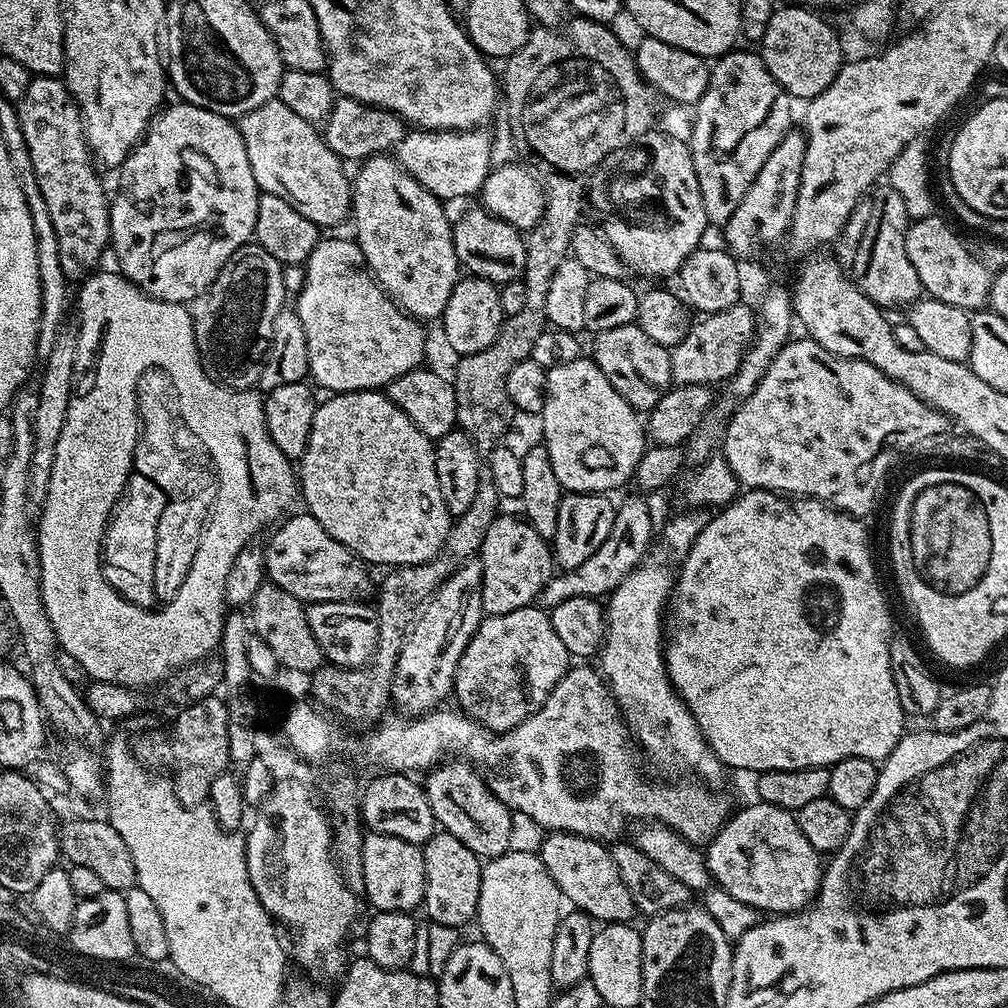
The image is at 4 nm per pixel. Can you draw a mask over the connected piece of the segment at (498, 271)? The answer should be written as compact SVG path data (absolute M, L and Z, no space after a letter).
M483 206L468 208L452 225L452 241L456 257L465 273L489 280L497 286L523 277L526 266L525 237L521 229L491 216Z

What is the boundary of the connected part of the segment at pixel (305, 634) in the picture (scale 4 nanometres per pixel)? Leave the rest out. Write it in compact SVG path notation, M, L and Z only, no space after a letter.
M271 582L258 586L258 594L254 594L250 605L250 627L255 639L270 646L277 665L281 669L286 668L289 673L296 670L314 673L326 664L324 651L314 638L314 630L310 630L308 609L304 601L282 590L282 586Z

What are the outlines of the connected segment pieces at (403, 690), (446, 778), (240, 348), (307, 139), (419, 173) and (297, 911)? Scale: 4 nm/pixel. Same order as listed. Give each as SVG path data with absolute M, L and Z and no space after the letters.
M471 559L433 593L417 615L398 656L392 684L391 703L397 704L405 717L415 718L439 709L443 705L440 703L453 695L458 662L486 615L481 586L480 561Z
M463 758L445 759L423 777L422 787L430 802L437 825L443 831L454 834L462 846L474 850L481 858L500 856L509 851L512 844L512 819L514 813L486 786L480 773Z
M257 242L243 244L233 256L222 266L218 278L198 298L191 301L192 325L196 349L200 355L200 365L206 374L215 382L226 388L248 390L260 379L260 371L264 359L268 356L268 347L272 341L274 318L285 307L284 300L284 271L285 265L270 254Z
M273 98L239 117L238 127L242 142L246 142L246 158L250 158L250 170L254 170L256 185L260 187L261 193L282 198L282 201L288 202L320 230L332 228L335 224L349 219L352 211L352 180L344 173L345 161L341 160L338 154L334 154L330 146L326 146L317 125L306 122L306 118L298 118L298 114L290 110L290 106L283 104L279 98Z
M484 126L462 132L408 130L395 146L394 159L440 201L460 200L463 196L475 197L492 171L491 140L492 133Z
M279 781L267 797L255 809L256 821L246 832L246 866L250 874L250 886L258 894L258 902L271 914L273 921L289 924L296 931L296 960L315 981L329 982L343 977L344 935L356 916L357 893L348 889L340 877L340 871L332 859L332 826L325 809L316 805L312 788L307 783Z

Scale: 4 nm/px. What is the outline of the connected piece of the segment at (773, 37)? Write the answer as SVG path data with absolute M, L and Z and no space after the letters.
M777 7L770 18L770 26L766 26L766 34L758 41L758 55L763 58L766 70L770 70L789 96L801 102L822 94L842 67L839 34L808 8Z

